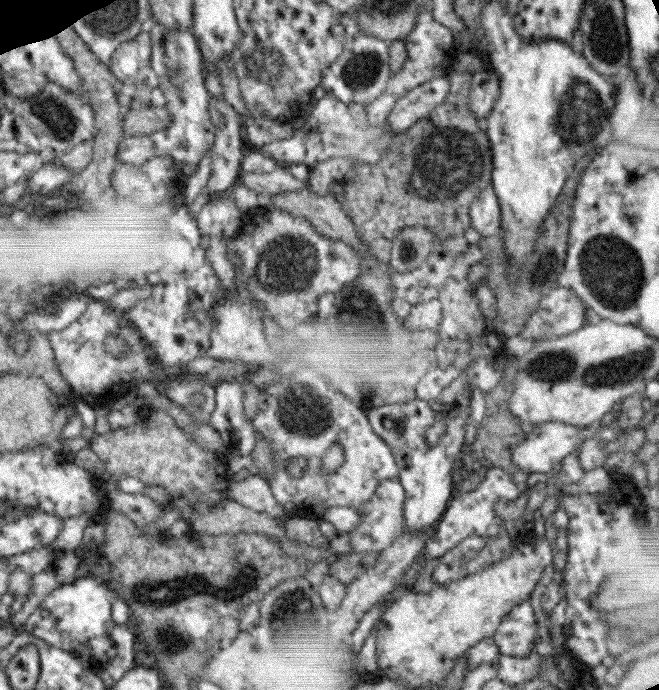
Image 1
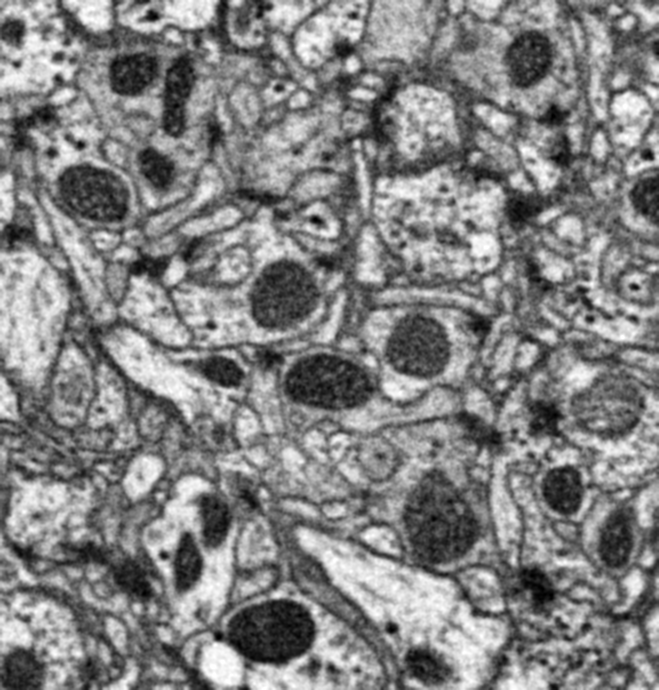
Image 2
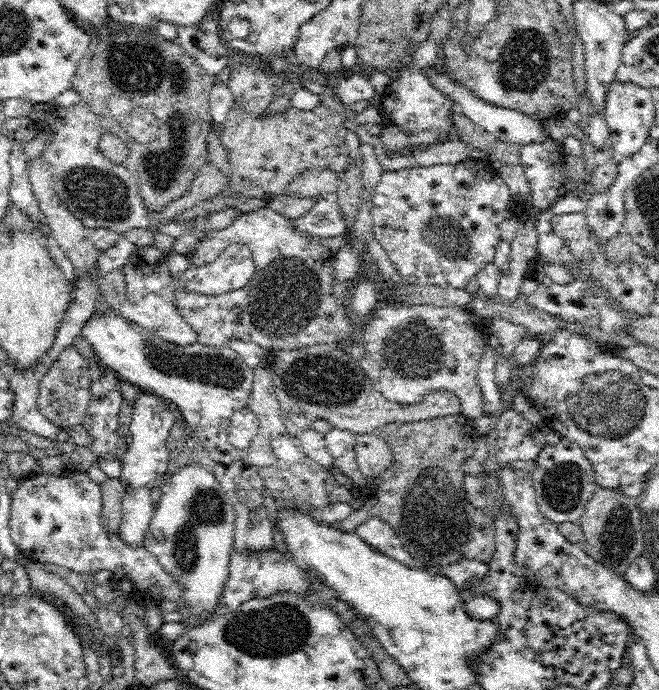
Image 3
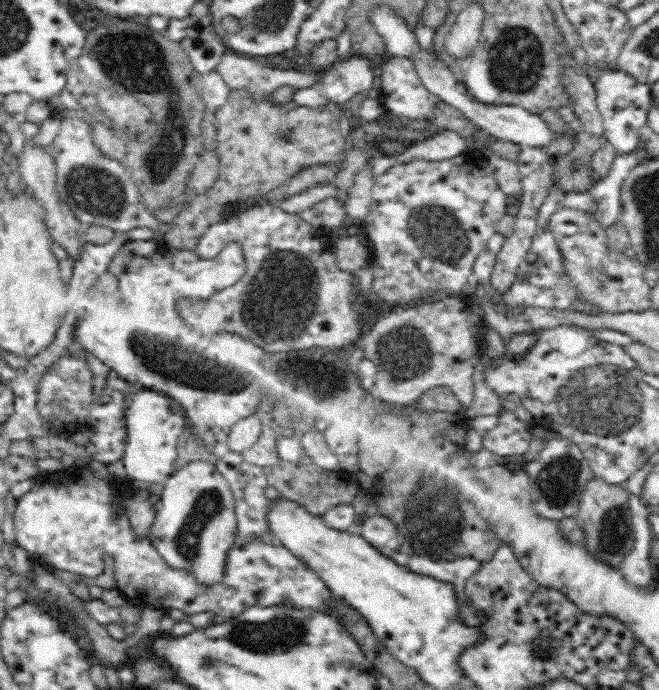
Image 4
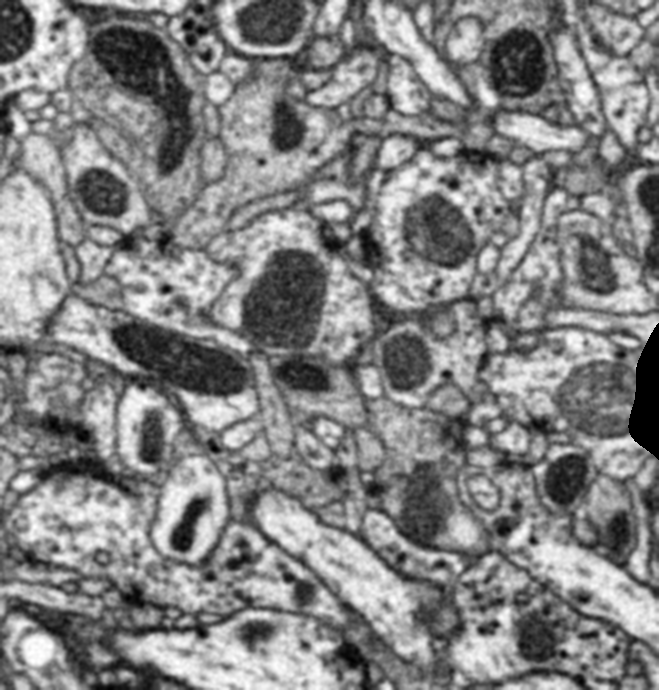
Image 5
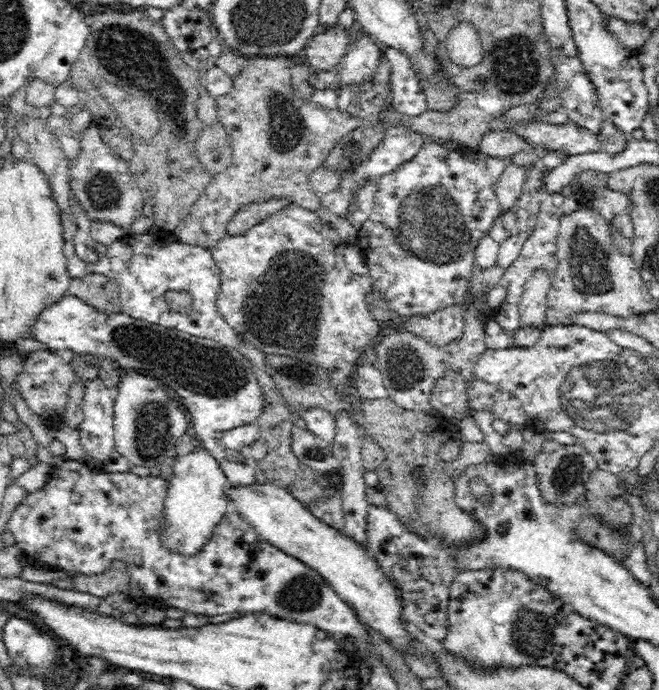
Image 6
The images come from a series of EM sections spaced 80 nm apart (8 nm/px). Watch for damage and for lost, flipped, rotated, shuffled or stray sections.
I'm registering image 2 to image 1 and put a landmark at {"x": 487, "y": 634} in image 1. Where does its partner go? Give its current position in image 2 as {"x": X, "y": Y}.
{"x": 1, "y": 363}

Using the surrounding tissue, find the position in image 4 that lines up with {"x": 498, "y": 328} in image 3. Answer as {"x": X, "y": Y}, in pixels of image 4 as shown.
{"x": 493, "y": 326}

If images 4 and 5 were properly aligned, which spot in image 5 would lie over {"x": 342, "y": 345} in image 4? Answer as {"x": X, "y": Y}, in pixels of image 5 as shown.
{"x": 347, "y": 347}

